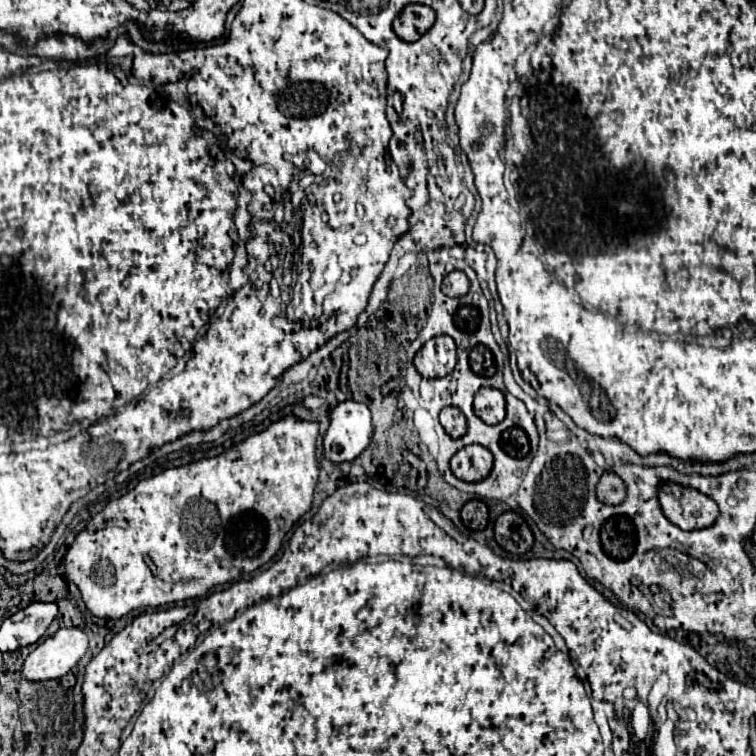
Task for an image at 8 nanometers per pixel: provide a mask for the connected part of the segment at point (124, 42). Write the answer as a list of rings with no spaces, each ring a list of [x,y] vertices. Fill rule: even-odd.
[[[119,36],[117,38],[117,42],[115,42],[115,46],[109,50],[109,56],[123,56],[123,54],[131,54],[131,42],[127,40],[127,38],[123,38],[123,36]]]

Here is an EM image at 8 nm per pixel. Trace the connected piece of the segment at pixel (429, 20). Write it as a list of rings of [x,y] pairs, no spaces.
[[[407,4],[393,20],[395,34],[405,42],[419,40],[435,22],[435,12],[425,4]]]

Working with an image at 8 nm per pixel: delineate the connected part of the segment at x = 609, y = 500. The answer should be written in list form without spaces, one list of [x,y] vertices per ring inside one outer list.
[[[605,472],[597,484],[597,498],[603,504],[621,504],[625,500],[625,484],[615,472]]]

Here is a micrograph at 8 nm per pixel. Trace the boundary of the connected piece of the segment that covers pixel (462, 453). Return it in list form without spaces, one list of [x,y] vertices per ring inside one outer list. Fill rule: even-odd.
[[[479,444],[461,448],[451,458],[451,472],[465,482],[481,482],[493,468],[493,454]]]

